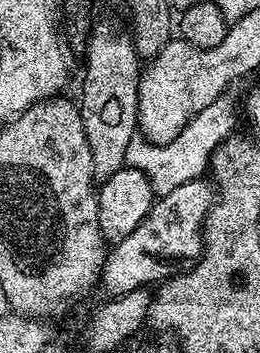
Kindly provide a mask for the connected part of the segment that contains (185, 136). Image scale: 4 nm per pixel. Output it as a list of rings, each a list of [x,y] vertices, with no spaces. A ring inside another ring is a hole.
[[[231,89],[224,91],[208,108],[195,115],[193,121],[169,143],[151,144],[136,135],[125,151],[124,166],[145,173],[156,196],[171,193],[178,185],[187,184],[189,180],[202,178],[210,166],[212,153],[236,128],[237,99],[233,92]]]

